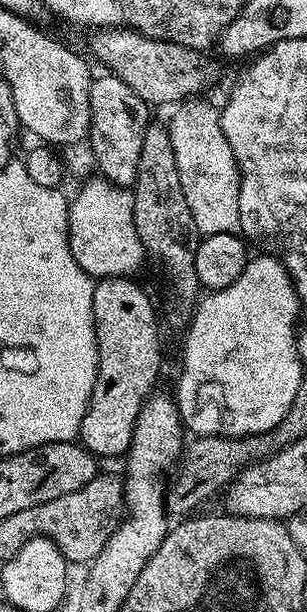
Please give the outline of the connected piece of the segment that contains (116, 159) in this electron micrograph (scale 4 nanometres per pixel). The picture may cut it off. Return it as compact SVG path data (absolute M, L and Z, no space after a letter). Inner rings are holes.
M102 72L90 84L90 133L88 147L94 153L97 173L118 186L133 187L140 168L140 152L144 148L144 132L151 125L151 107L124 80L115 74Z

